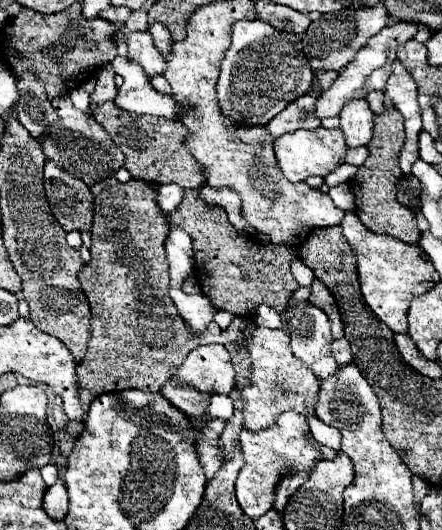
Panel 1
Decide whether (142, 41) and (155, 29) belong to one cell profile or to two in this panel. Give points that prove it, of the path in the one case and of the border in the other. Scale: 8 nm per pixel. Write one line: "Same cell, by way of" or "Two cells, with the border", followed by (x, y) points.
Two cells, with the border (149, 30), (161, 55), (167, 59)

